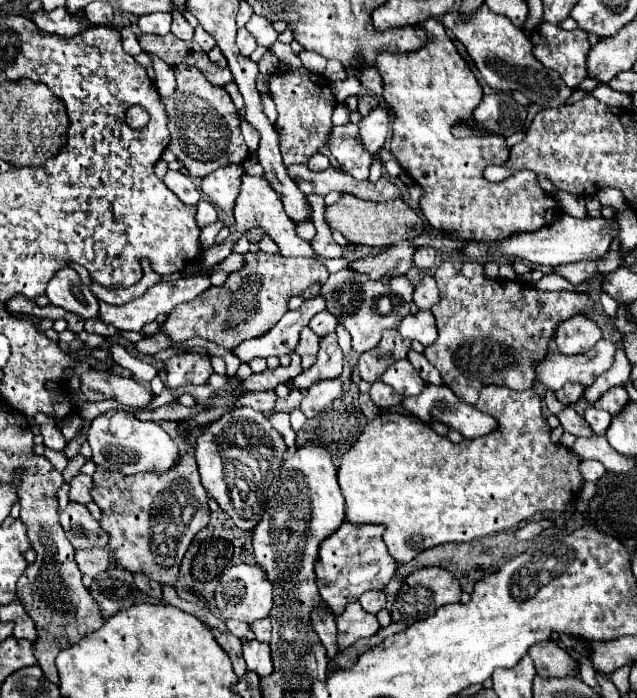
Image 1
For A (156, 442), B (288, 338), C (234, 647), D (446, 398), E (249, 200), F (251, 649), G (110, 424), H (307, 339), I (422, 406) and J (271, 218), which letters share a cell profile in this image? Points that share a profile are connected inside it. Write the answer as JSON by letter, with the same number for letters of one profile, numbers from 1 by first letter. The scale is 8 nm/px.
{"A":1,"B":2,"C":3,"D":4,"E":5,"F":6,"G":1,"H":7,"I":4,"J":5}

